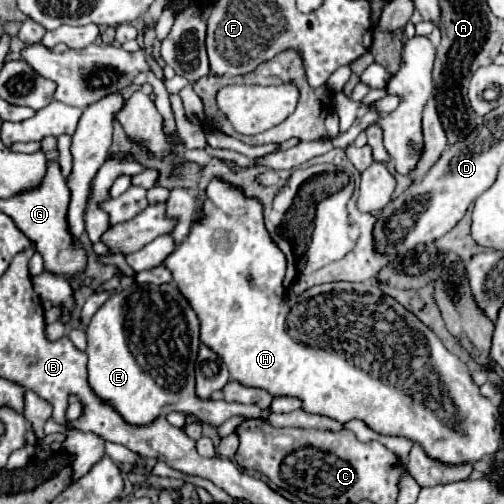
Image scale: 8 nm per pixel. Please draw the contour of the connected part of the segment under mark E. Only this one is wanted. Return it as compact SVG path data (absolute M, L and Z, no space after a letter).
M174 282L154 286L154 284L132 284L114 294L90 320L86 328L88 336L88 384L92 392L108 406L112 406L128 424L148 426L156 418L166 416L168 412L194 414L206 424L220 426L232 416L242 418L268 418L270 410L256 404L238 404L238 402L214 402L200 400L194 392L194 358L198 356L200 338L198 338L198 318L190 308L188 300L180 294Z

